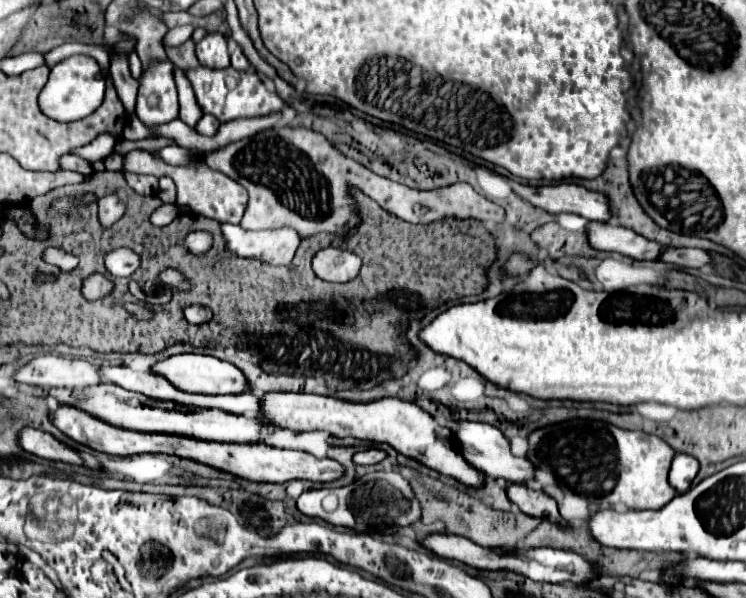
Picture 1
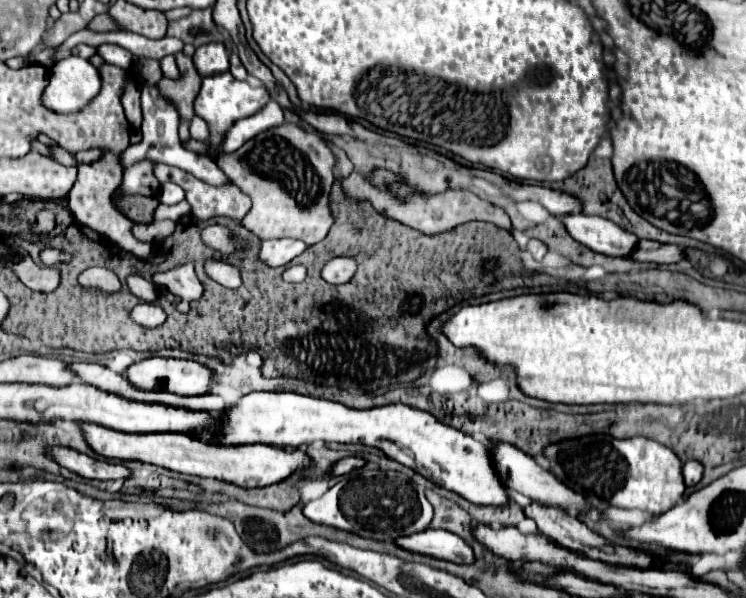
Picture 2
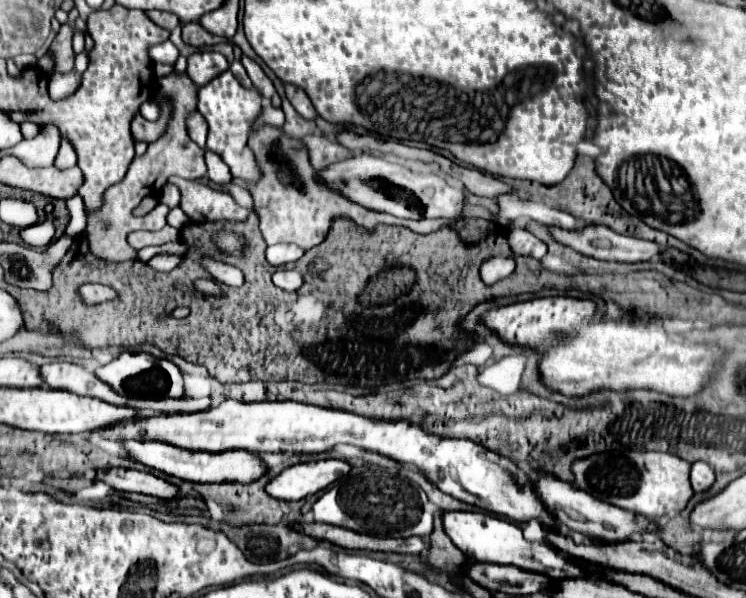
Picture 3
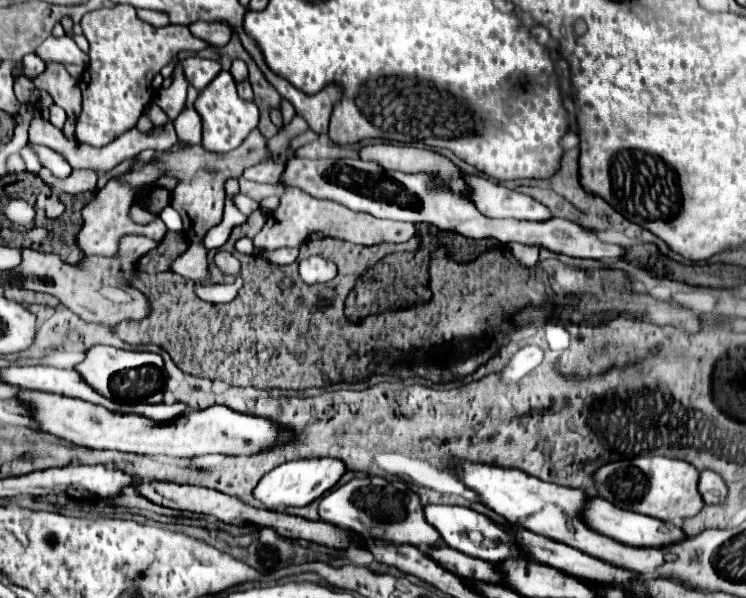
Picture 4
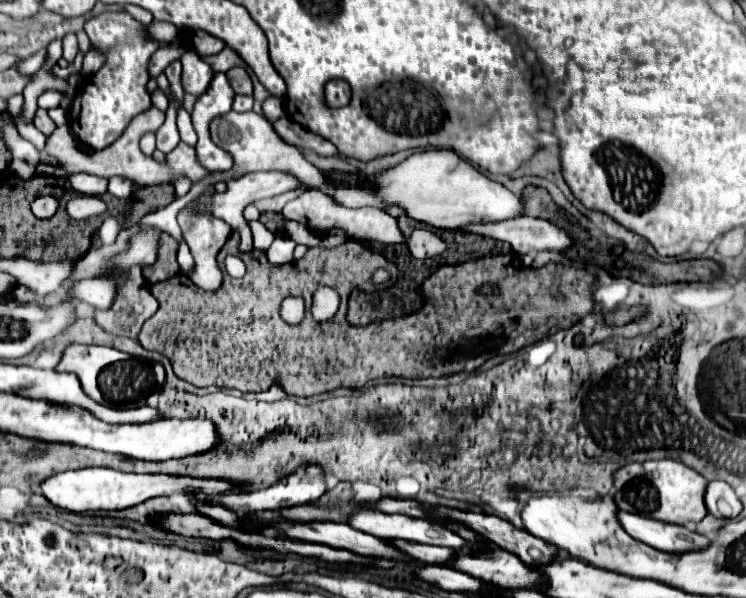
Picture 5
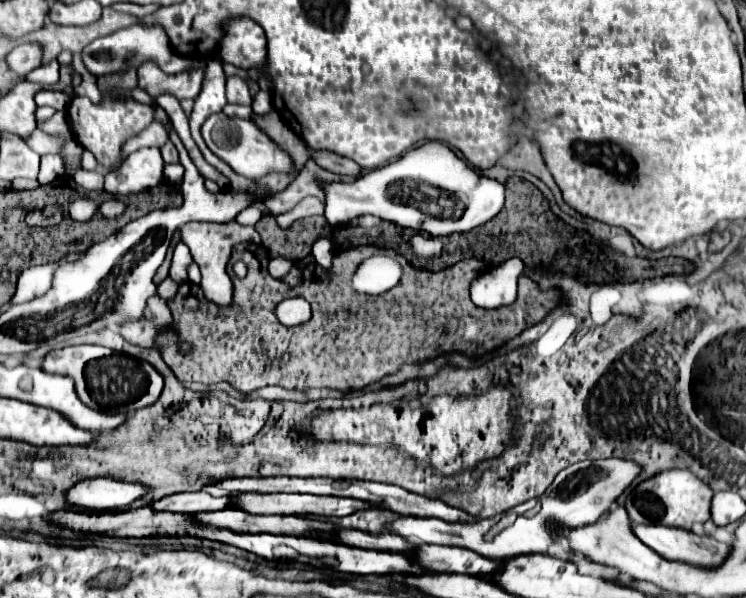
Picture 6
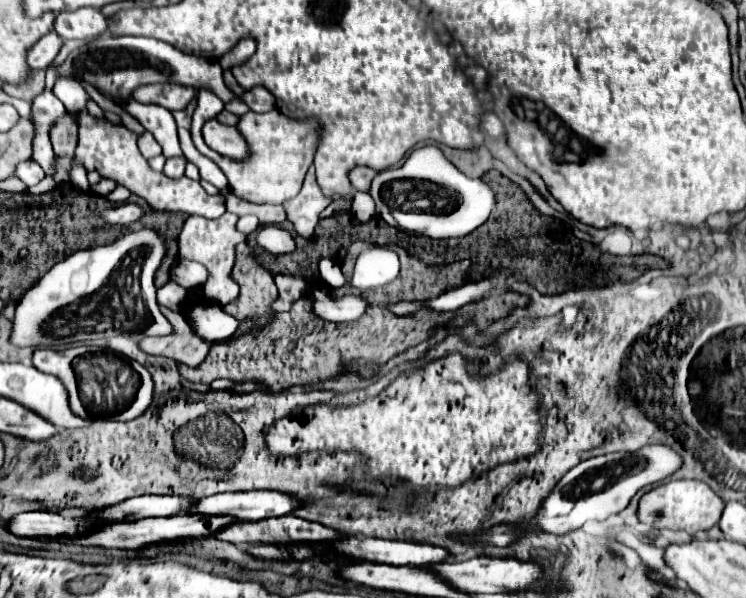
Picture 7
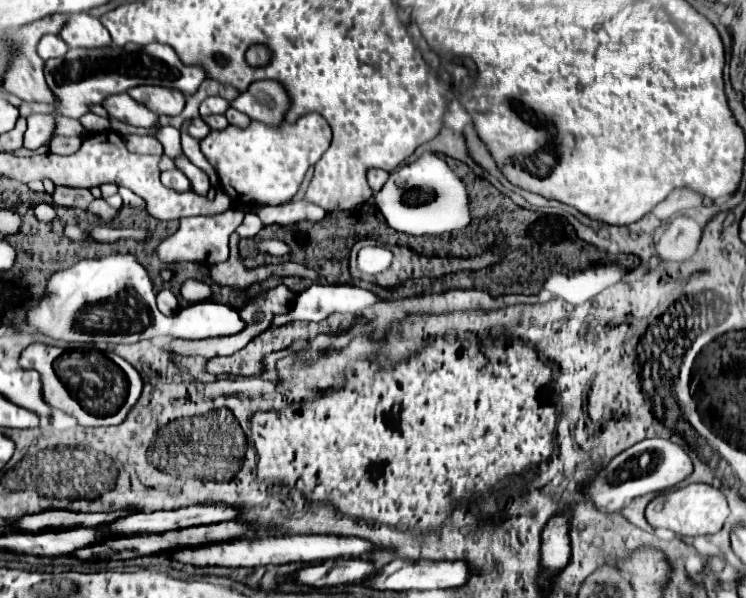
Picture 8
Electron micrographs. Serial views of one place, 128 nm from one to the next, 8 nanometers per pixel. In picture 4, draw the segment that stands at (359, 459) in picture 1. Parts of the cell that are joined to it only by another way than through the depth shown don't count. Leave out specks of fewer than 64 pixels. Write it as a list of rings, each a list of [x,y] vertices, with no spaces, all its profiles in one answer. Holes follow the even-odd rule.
[[[308,458],[308,460],[286,462],[274,468],[272,472],[268,472],[258,482],[252,496],[268,510],[276,510],[278,506],[306,506],[316,498],[320,498],[322,494],[326,494],[330,488],[334,488],[344,472],[346,472],[346,466],[334,458]]]

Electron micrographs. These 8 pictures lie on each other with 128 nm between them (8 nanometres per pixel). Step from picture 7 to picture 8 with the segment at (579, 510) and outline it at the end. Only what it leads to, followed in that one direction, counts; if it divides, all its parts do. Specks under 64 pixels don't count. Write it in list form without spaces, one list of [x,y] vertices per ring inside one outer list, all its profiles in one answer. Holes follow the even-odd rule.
[[[650,438],[634,444],[632,448],[620,452],[612,462],[590,482],[584,486],[588,498],[602,512],[618,512],[628,506],[636,496],[644,496],[650,492],[664,492],[692,474],[694,466],[690,456],[674,442],[664,438]]]

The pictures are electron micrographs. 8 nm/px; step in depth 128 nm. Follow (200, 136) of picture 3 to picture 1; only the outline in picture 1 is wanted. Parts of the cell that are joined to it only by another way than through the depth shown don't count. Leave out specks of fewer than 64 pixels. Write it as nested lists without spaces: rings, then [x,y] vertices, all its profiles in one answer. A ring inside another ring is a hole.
[[[204,114],[200,120],[198,120],[198,124],[196,124],[196,132],[198,134],[204,134],[204,136],[214,136],[216,132],[218,132],[218,126],[220,126],[220,122],[214,118],[214,116],[208,116],[208,114]]]

